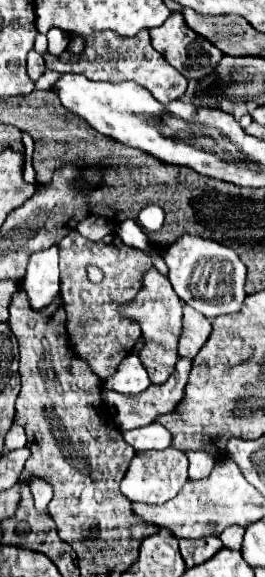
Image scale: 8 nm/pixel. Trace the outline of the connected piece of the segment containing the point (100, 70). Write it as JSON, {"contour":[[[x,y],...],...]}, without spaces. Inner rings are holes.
{"contour":[[[112,30],[106,32],[94,32],[94,36],[86,36],[86,50],[80,56],[72,56],[64,52],[60,58],[48,54],[46,56],[46,68],[56,70],[56,72],[72,72],[72,74],[84,74],[88,80],[106,80],[106,82],[124,82],[132,80],[152,92],[156,100],[162,104],[174,102],[184,96],[186,92],[186,78],[174,70],[170,64],[166,64],[164,56],[158,54],[152,44],[150,44],[150,34],[148,30],[138,32],[138,36],[124,38],[118,36]],[[100,42],[100,44],[98,44]],[[108,46],[108,48],[102,48]],[[68,58],[76,58],[76,64],[70,64]]]}

